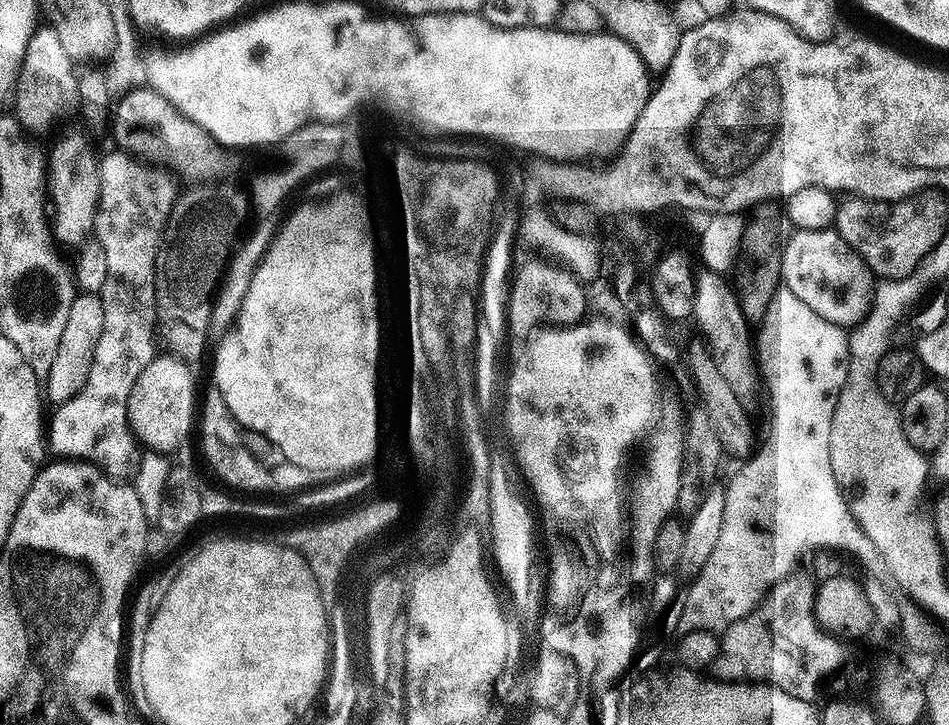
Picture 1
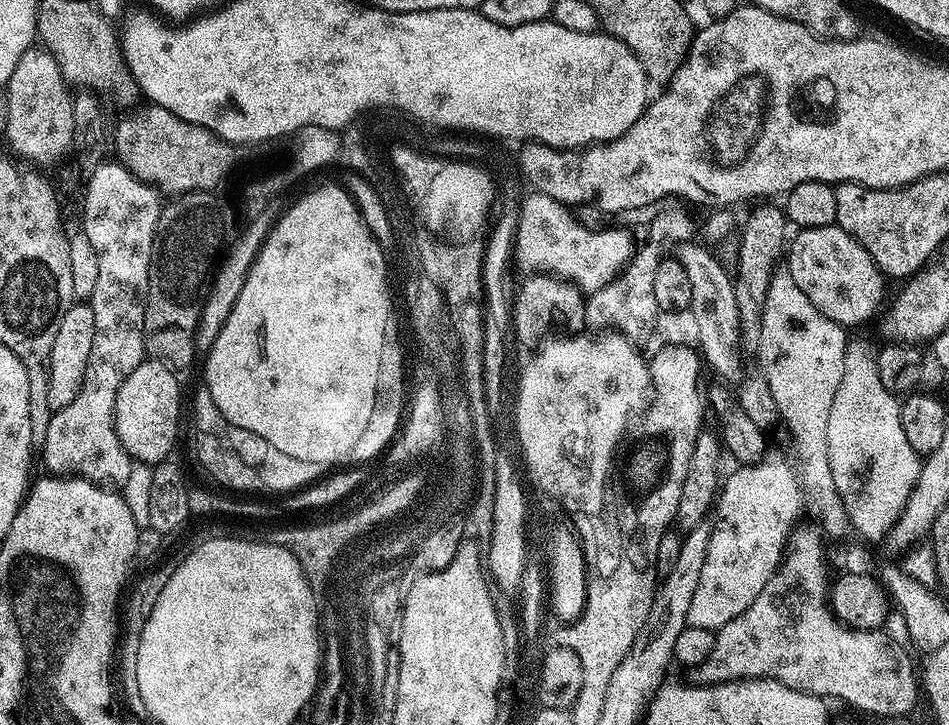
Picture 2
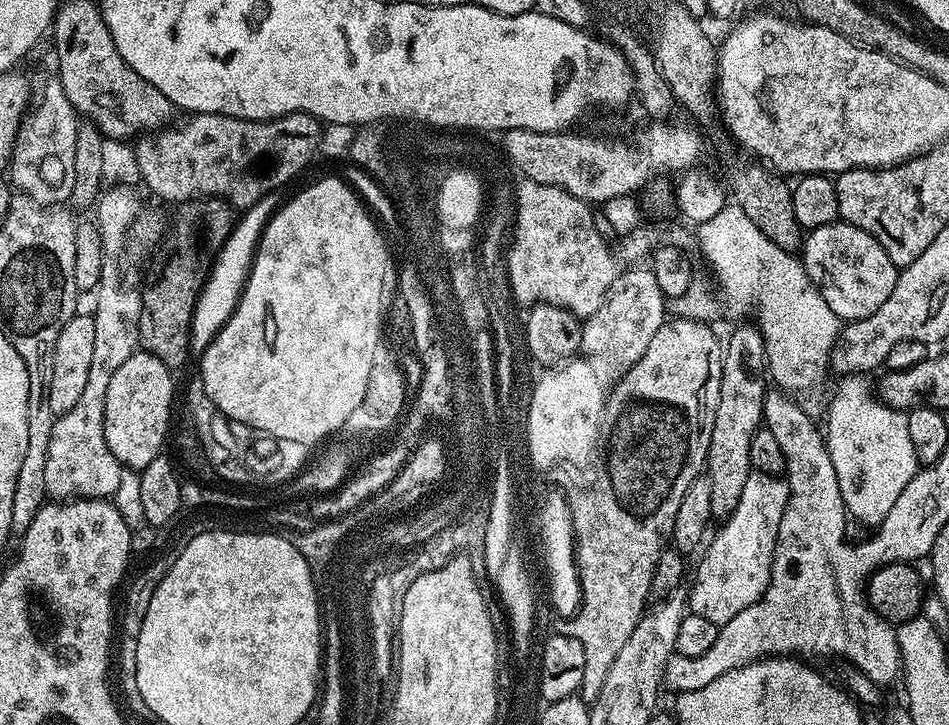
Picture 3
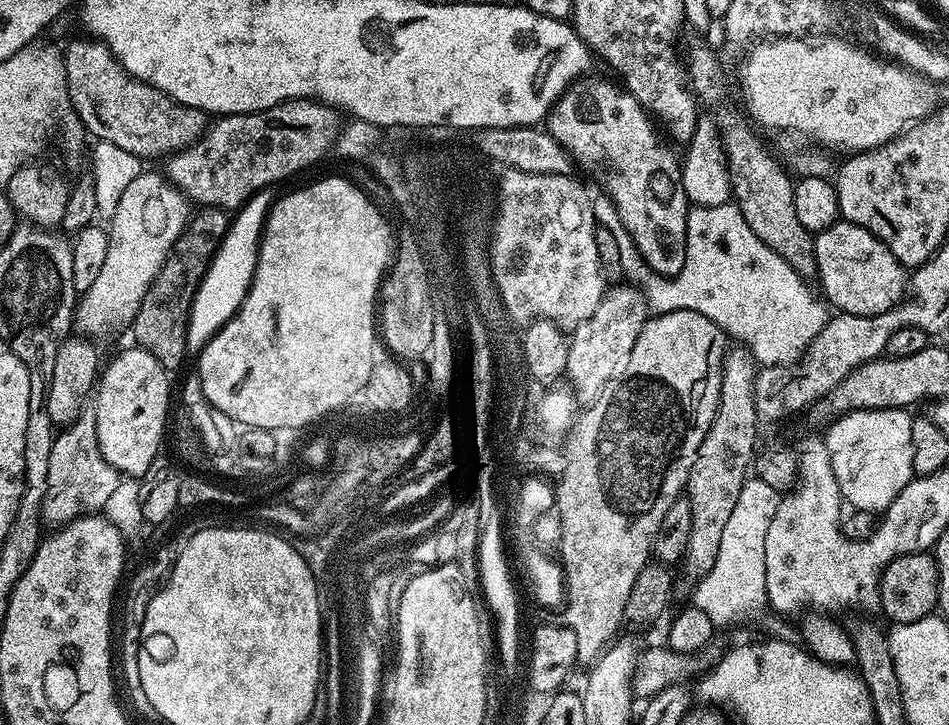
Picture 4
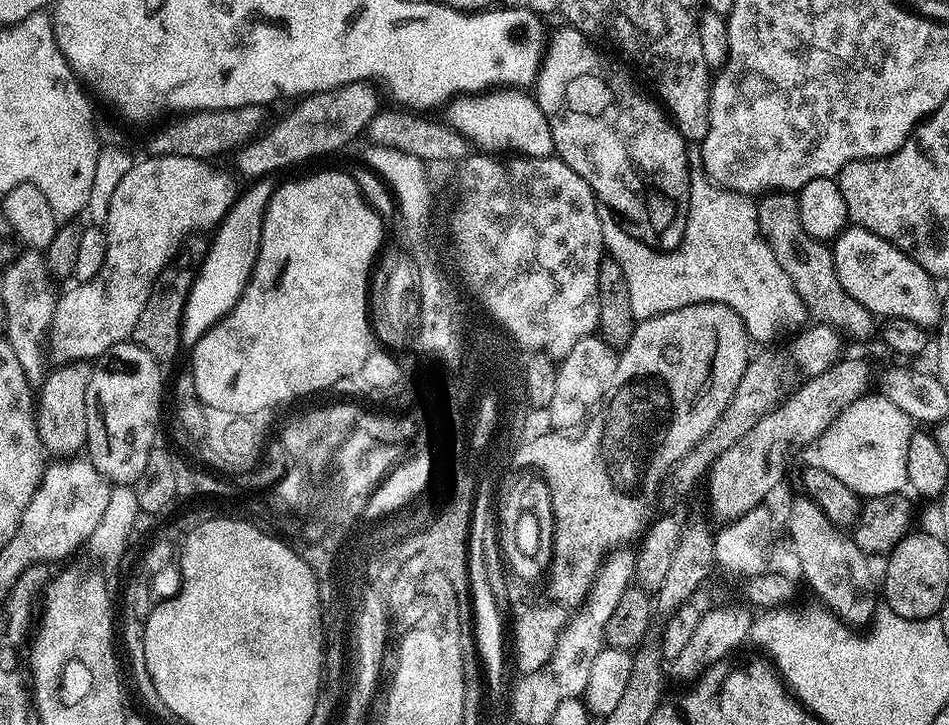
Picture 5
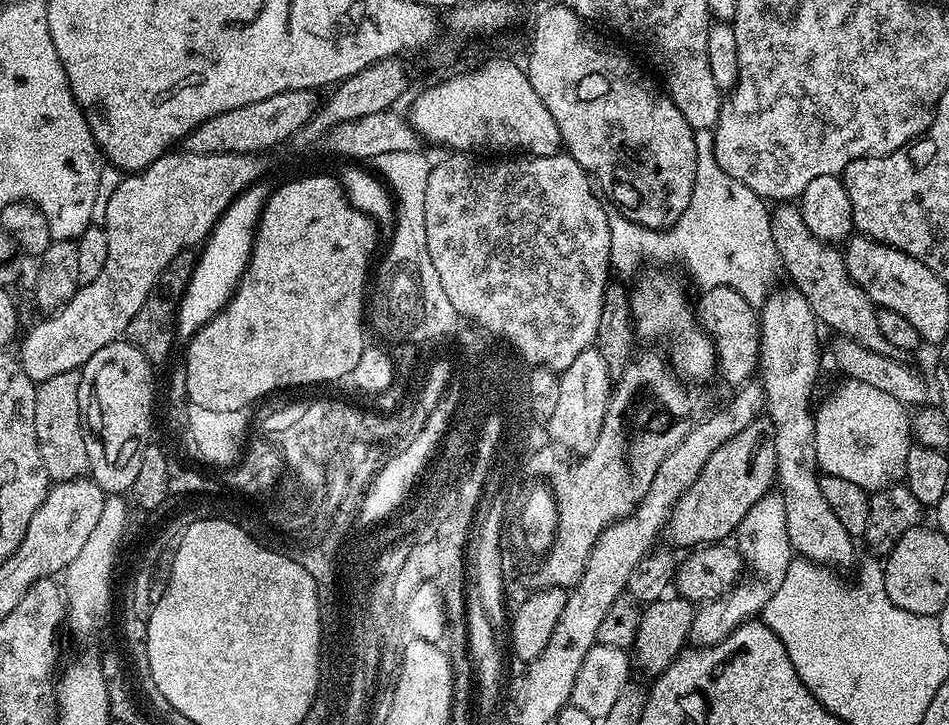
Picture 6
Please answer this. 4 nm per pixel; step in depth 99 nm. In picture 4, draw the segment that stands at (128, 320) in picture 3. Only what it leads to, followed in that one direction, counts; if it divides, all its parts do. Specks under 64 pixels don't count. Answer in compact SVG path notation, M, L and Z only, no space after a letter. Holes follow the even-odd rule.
M95 411L81 412L73 424L57 431L54 450L50 450L50 472L46 474L46 490L40 503L40 514L54 526L63 526L79 516L103 513L106 498L122 479L119 472L106 458L102 458L98 446Z

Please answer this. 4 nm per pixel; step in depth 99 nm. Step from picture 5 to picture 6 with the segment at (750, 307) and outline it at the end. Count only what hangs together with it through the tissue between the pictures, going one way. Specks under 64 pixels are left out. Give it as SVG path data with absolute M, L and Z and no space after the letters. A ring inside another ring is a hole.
M713 129L695 130L696 169L690 202L671 230L646 230L629 220L615 204L604 205L604 216L610 222L610 258L612 268L632 272L640 260L676 260L684 263L697 289L730 286L738 290L753 306L764 303L773 291L776 271L781 271L780 255L776 253L770 230L772 214L764 197L754 194L750 186L730 178L714 158Z

